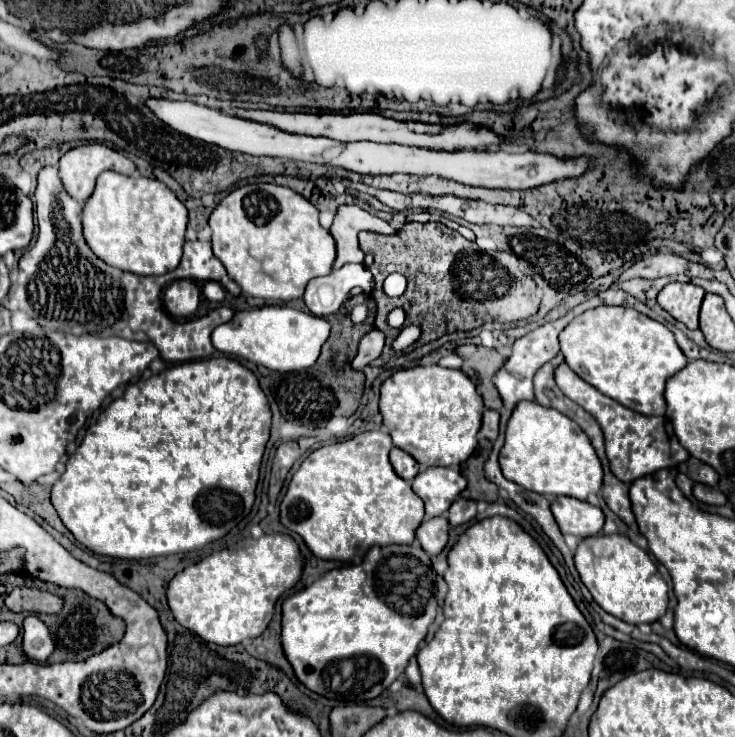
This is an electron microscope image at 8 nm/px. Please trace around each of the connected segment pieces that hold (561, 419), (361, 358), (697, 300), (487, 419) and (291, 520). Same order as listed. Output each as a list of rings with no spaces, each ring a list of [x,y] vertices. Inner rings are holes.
[[[522,400],[512,410],[512,416],[506,424],[506,440],[500,450],[500,468],[504,476],[532,492],[538,492],[542,496],[572,496],[578,500],[586,500],[588,494],[598,494],[602,486],[602,464],[588,440],[588,436],[580,430],[576,422],[572,422],[568,416],[554,408],[540,406],[532,400]]]
[[[372,328],[358,346],[358,354],[352,360],[352,368],[354,370],[362,370],[364,366],[368,366],[372,360],[376,360],[382,354],[384,348],[384,334],[378,332],[378,328]]]
[[[670,282],[666,284],[658,294],[658,304],[672,314],[678,322],[682,322],[686,328],[696,330],[698,328],[698,310],[704,298],[704,290],[694,284],[682,284],[682,282]]]
[[[486,410],[484,414],[482,414],[482,428],[480,428],[480,432],[484,434],[484,438],[488,438],[488,440],[496,440],[498,438],[498,414],[496,412],[492,412],[492,410]]]
[[[372,430],[352,436],[344,442],[328,444],[314,450],[294,472],[286,496],[280,504],[280,522],[288,530],[302,536],[316,558],[322,560],[352,560],[354,554],[366,554],[372,546],[414,544],[416,528],[424,520],[424,504],[412,492],[410,484],[400,480],[390,466],[388,452],[392,440],[386,430]]]

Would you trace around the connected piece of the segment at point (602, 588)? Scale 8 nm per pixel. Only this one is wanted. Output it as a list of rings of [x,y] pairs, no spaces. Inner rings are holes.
[[[598,534],[578,542],[574,564],[580,580],[590,590],[592,598],[612,616],[628,624],[652,624],[660,620],[668,608],[668,586],[656,570],[650,556],[622,534]]]

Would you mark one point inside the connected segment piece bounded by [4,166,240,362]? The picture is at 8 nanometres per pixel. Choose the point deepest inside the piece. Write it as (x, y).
(60, 282)

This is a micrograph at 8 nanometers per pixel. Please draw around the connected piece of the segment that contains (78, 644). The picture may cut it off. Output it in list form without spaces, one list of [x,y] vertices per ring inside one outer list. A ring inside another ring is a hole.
[[[82,590],[68,592],[68,600],[64,600],[64,608],[60,610],[60,614],[48,616],[48,626],[50,626],[50,634],[54,638],[62,638],[62,656],[56,656],[62,662],[64,660],[86,660],[94,654],[100,654],[108,646],[120,642],[124,636],[124,630],[126,630],[124,620],[116,618],[100,600],[94,600],[92,596],[84,594]]]

